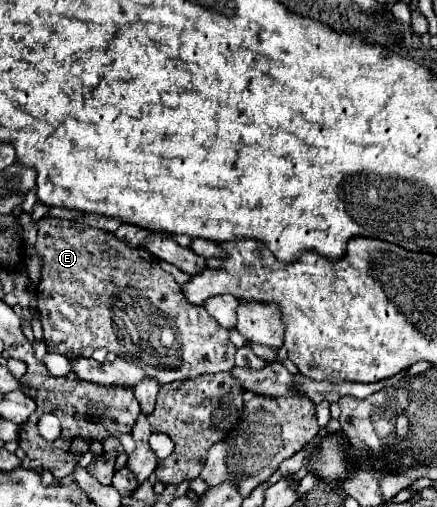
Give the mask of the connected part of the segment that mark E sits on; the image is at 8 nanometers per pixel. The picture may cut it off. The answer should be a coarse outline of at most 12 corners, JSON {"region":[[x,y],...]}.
{"region":[[38,219],[50,353],[158,383],[236,347],[146,249]]}

